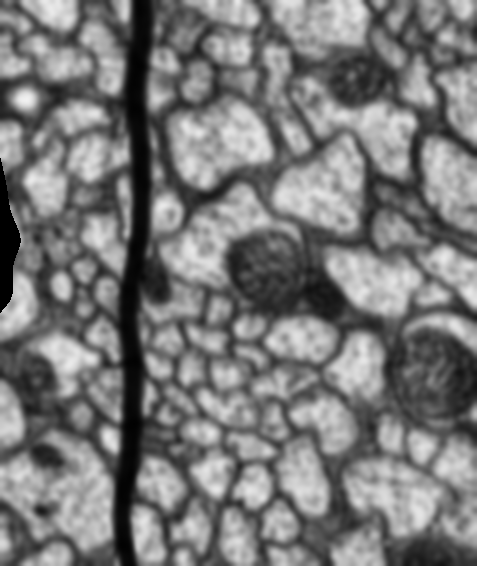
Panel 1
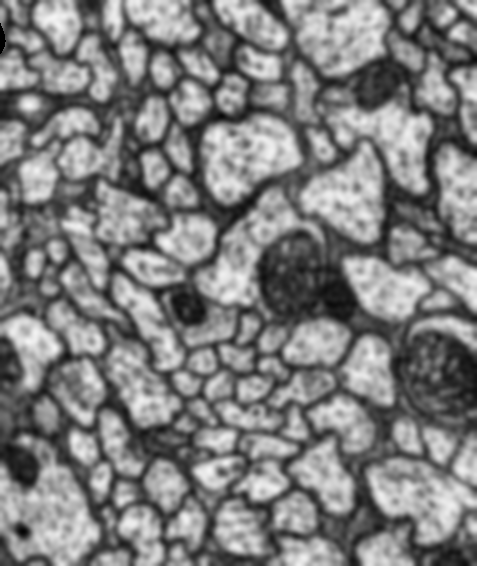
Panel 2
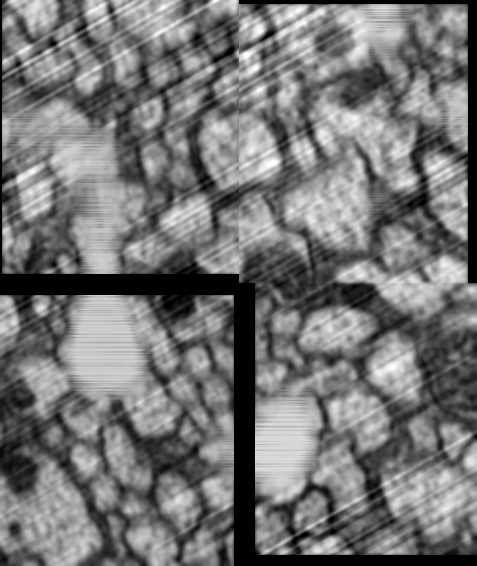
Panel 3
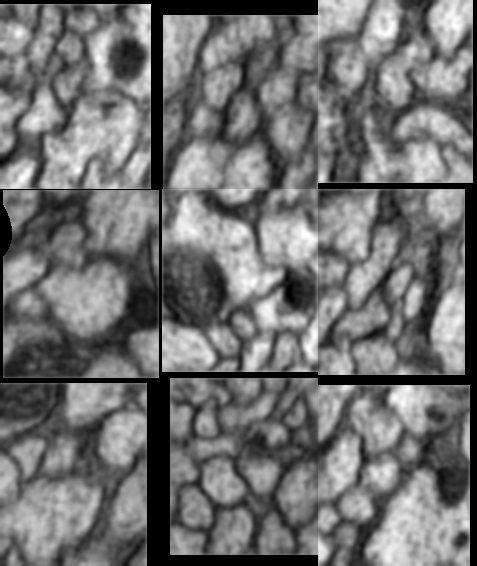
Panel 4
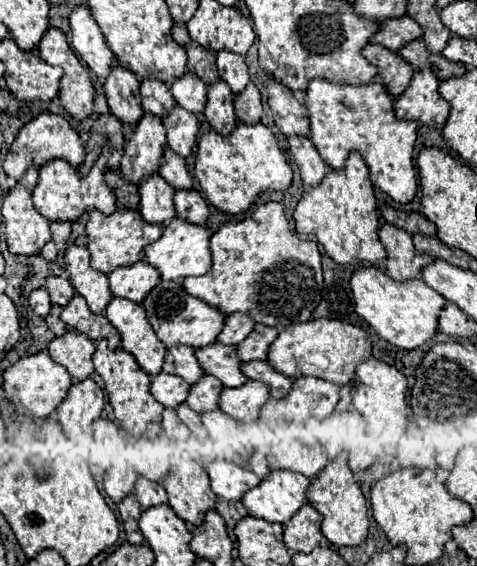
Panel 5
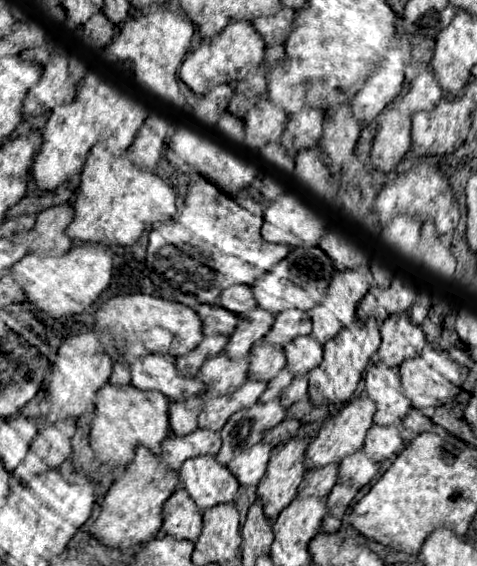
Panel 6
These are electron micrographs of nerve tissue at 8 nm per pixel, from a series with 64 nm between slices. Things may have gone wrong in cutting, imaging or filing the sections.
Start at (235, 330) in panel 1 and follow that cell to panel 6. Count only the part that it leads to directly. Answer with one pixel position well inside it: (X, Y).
(217, 324)

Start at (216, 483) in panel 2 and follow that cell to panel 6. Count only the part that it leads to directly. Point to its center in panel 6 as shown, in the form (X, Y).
(251, 468)

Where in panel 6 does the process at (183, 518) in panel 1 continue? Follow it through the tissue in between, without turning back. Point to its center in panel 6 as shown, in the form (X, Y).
(257, 540)

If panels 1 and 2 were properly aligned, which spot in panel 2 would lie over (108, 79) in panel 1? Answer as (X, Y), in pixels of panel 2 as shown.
(98, 84)

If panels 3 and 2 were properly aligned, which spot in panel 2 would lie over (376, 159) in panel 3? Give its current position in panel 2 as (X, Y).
(393, 162)

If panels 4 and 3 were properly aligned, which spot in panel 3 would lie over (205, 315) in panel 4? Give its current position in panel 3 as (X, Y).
(299, 300)

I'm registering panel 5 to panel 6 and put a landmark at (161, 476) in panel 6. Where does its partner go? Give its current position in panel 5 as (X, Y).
(324, 489)

